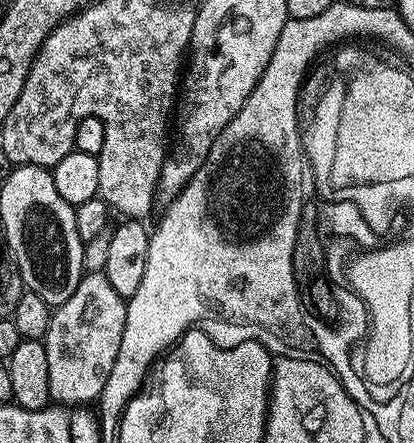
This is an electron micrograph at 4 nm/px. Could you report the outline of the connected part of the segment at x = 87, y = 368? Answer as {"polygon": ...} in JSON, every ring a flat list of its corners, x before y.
{"polygon":[[102,271,89,273,89,295,85,295,85,341,81,341,81,347,85,343,85,349,81,349,83,363,75,363,75,375,71,375,71,397,69,405,87,405,98,400,99,395,105,389,105,381,109,381,109,373,113,373,113,365,117,361,117,353,121,350,121,333,125,333,125,317,127,316,127,304,117,289,109,283,109,277]]}

